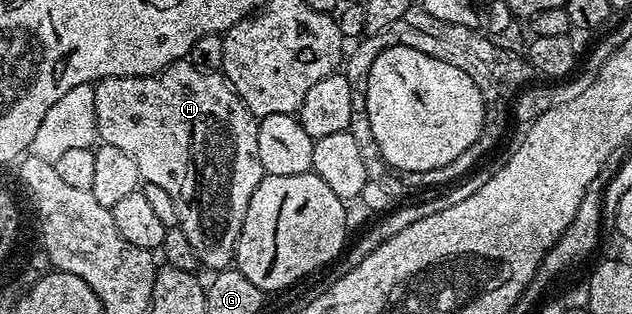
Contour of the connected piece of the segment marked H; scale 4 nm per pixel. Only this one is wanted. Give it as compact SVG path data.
M182 59L174 61L172 65L168 65L167 68L162 69L160 73L152 73L149 77L104 77L103 80L96 82L95 85L95 119L97 120L98 138L100 138L104 144L110 145L111 147L119 147L119 151L123 151L126 155L131 155L131 159L135 159L135 167L139 167L139 175L141 176L142 182L149 182L158 187L163 187L164 191L167 191L167 194L170 195L171 199L174 201L175 209L178 211L178 226L183 231L183 235L187 235L191 247L195 247L195 255L197 256L198 262L200 262L204 268L206 265L206 267L209 268L209 271L220 271L222 269L230 268L230 266L234 264L237 256L237 240L241 234L243 219L247 215L247 207L251 203L251 195L255 195L255 187L259 187L261 178L266 176L266 174L259 163L259 143L257 142L258 118L254 117L253 113L243 103L243 99L239 99L239 95L231 88L229 82L225 80L225 74L220 71L201 69L199 66L194 65L192 61Z

